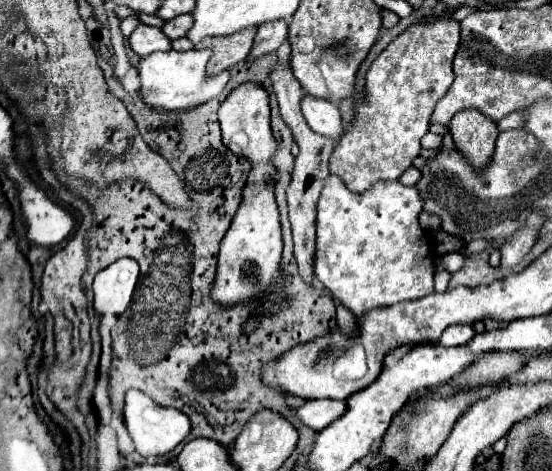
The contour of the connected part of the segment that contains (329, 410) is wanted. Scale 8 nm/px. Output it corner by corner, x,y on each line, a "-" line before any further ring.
308,400
296,410
298,418
316,432
330,426
346,410
346,400

